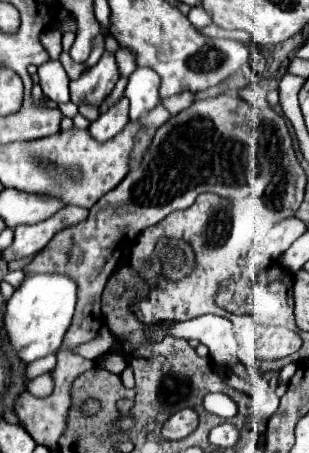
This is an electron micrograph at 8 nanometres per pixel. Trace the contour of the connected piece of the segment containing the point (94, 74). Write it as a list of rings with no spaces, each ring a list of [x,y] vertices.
[[[104,52],[94,68],[84,72],[78,80],[70,82],[70,98],[74,104],[82,104],[82,102],[100,104],[112,92],[118,78],[120,72],[114,54]]]

